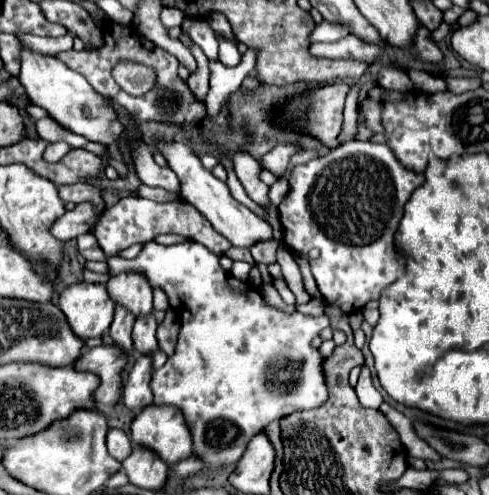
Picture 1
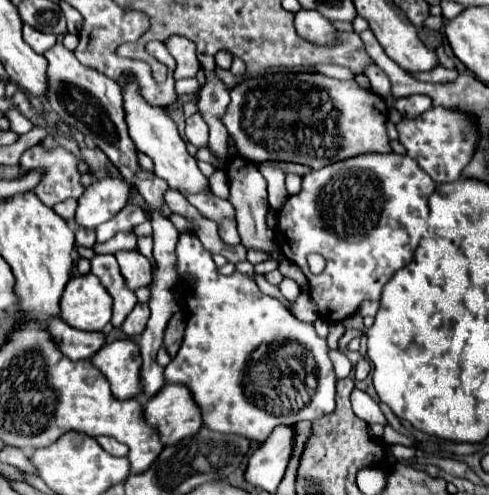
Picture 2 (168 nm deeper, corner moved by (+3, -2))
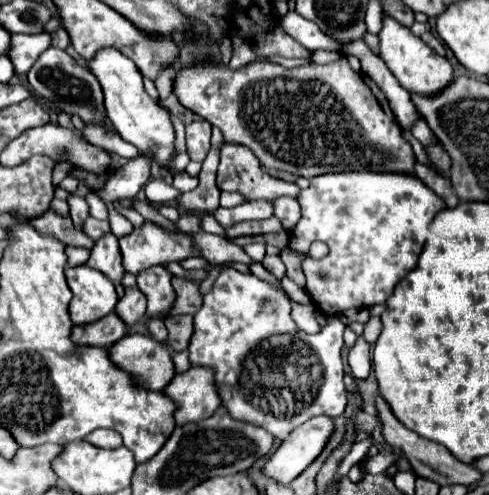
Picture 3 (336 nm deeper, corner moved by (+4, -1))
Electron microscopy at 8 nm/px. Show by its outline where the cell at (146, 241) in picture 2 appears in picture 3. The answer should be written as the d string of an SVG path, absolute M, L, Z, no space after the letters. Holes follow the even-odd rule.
M114 203L113 205L116 211L126 217L134 227L141 227L145 223L145 219L136 210L124 208L121 203Z

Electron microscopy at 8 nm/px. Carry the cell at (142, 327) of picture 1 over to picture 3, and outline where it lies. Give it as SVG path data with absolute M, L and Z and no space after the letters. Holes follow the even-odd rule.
M126 289L124 297L116 305L116 315L126 323L126 327L136 325L146 311L146 297L140 289Z

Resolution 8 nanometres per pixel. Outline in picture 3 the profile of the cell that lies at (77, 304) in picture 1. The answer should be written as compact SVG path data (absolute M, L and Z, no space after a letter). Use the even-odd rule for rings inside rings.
M88 265L68 267L66 279L74 295L70 301L70 319L74 325L94 323L114 311L118 293L100 271Z

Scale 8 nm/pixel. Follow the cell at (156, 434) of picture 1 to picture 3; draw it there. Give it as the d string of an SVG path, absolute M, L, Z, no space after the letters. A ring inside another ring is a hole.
M190 367L188 371L176 375L164 387L164 395L176 401L174 419L178 427L204 421L220 407L220 397L212 381L212 369L204 367Z

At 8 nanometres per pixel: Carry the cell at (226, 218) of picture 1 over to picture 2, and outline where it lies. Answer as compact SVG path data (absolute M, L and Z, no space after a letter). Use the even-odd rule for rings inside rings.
M125 76L125 84L121 86L123 92L123 104L125 104L125 122L129 128L129 136L135 144L135 148L143 154L147 154L153 160L153 172L163 178L169 188L175 190L183 190L183 192L201 192L205 190L207 178L199 172L197 168L197 160L187 152L183 138L177 132L175 122L171 120L171 116L165 112L165 108L159 106L151 106L149 102L145 102L145 98L141 96L141 88L139 82L133 76Z

